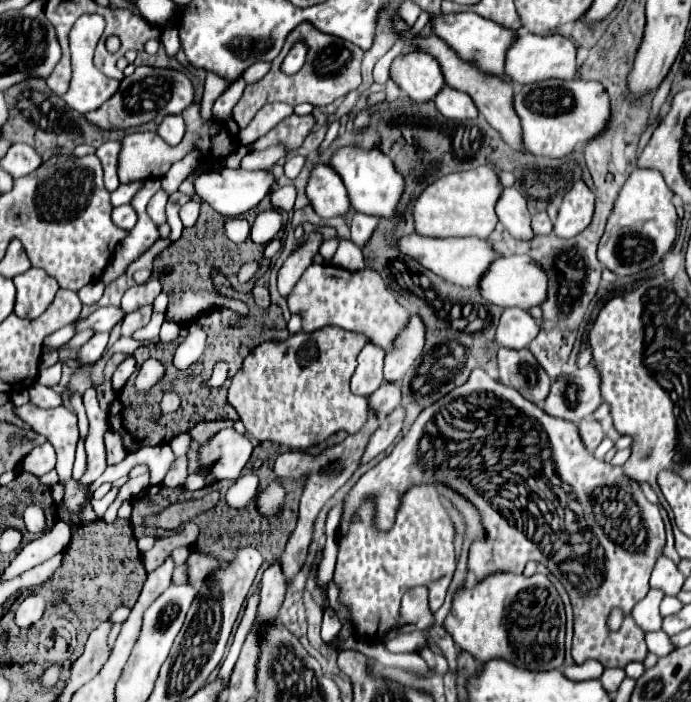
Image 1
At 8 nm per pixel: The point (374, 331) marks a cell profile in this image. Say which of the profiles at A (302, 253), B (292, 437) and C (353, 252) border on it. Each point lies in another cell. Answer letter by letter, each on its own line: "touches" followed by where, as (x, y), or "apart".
A: touches (299, 279)
B: touches (338, 327)
C: touches (346, 268)

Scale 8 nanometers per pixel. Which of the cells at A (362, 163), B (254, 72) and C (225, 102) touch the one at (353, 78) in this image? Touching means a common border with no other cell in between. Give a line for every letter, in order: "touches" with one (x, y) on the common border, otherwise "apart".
A: apart
B: touches (261, 77)
C: touches (237, 101)

